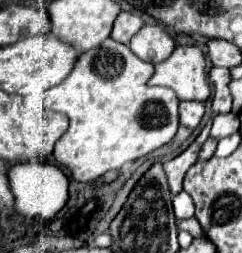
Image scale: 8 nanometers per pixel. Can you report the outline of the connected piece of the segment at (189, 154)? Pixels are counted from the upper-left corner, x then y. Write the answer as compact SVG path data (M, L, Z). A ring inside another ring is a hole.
M210 122L202 128L202 132L196 136L196 140L182 152L178 154L176 158L172 158L170 162L164 162L164 170L168 174L168 186L172 190L172 194L180 192L182 190L182 180L184 180L184 174L188 172L188 168L198 160L198 152L202 148L202 144L206 142L210 134Z

